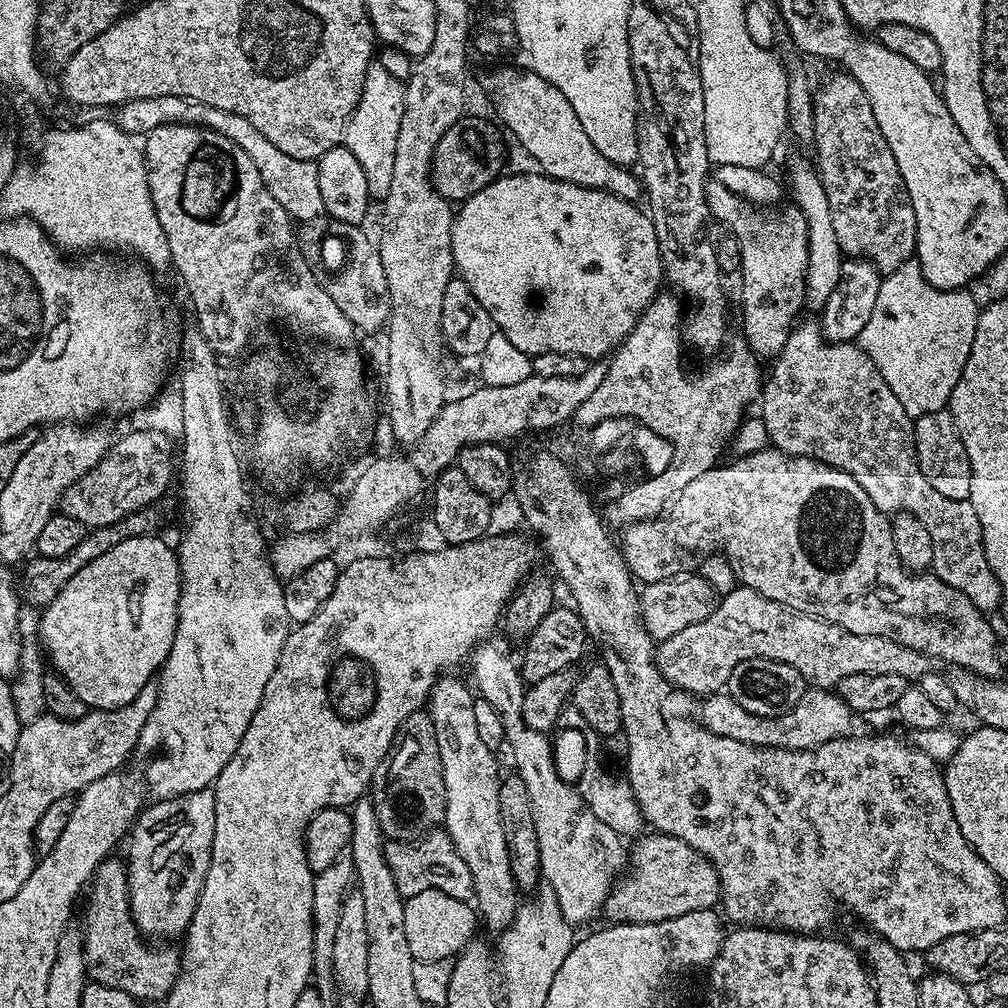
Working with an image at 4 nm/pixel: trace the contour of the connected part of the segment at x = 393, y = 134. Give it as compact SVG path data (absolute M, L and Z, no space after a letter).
M380 62L372 63L368 67L360 104L348 121L343 142L365 171L372 198L383 198L390 194L390 181L394 175L394 146L398 146L398 126L402 126L403 113L404 84L396 81L391 70L383 68Z

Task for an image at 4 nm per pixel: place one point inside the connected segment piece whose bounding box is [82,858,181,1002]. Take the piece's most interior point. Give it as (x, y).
(115, 954)

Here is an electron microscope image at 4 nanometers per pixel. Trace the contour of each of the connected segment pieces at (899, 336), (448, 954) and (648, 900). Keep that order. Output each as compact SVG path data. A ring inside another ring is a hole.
M915 258L903 263L898 270L887 273L880 281L873 313L856 340L878 367L882 378L901 402L902 408L914 420L926 414L943 411L947 407L954 386L962 376L966 360L972 355L981 305L970 293L967 289L944 291L930 286L922 274L919 260Z
M422 890L404 901L406 939L414 960L433 962L440 959L452 960L464 951L468 941L477 935L478 916L467 900L450 898L442 890Z
M653 831L652 836L641 835L631 845L630 855L626 864L633 872L621 875L612 886L612 892L606 898L602 909L602 916L605 921L614 924L645 924L646 922L662 922L670 918L678 918L687 912L694 910L706 910L716 908L720 904L720 879L714 870L714 866L705 856L698 854L694 846L686 846L682 838L665 836L662 832Z

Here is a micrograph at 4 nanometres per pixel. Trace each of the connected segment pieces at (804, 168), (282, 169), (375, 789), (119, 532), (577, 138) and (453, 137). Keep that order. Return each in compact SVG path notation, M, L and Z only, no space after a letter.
M811 163L808 164L800 164L793 170L790 196L808 219L808 273L804 298L809 309L823 310L830 294L834 294L834 286L838 286L842 253L834 234L834 222L830 222L830 202L826 202L826 190L820 181L820 173Z
M167 96L166 98L142 98L131 100L115 109L114 122L122 130L144 136L158 126L174 126L175 124L192 124L196 128L208 128L211 132L222 134L222 138L230 138L234 146L242 146L250 162L258 166L258 174L262 174L262 182L272 197L288 211L293 221L316 220L325 215L321 191L318 188L317 165L311 160L290 158L283 150L278 150L262 130L257 130L242 114L234 114L234 110L218 110L218 106L206 106L206 102L198 102L194 98Z
M427 711L410 714L406 722L400 724L398 743L388 753L383 764L372 775L370 796L375 803L377 818L380 820L383 835L388 840L419 840L427 832L439 829L446 814L446 782L442 758L438 754L438 738L434 734L434 722Z
M153 506L142 510L134 510L134 514L126 514L126 518L118 518L118 522L114 522L110 526L91 529L84 535L82 542L78 542L78 546L74 546L74 550L70 550L70 554L62 554L62 558L36 556L29 559L23 565L23 568L25 567L24 592L22 588L23 599L27 603L29 600L32 604L47 606L62 590L62 586L66 586L66 582L70 582L70 578L74 578L74 574L78 574L78 570L82 570L82 566L94 562L94 558L102 558L102 554L106 554L106 550L114 550L114 546L118 546L130 538L138 538L139 536L155 533L157 531L156 527L160 524L160 512L158 509L159 507Z
M498 68L482 78L482 86L492 99L498 115L504 119L503 127L516 135L516 140L536 159L536 164L545 176L556 180L574 182L578 186L600 188L603 192L612 192L623 200L639 201L642 196L642 184L628 173L627 167L610 162L590 142L578 114L566 108L564 96L552 83L546 82L530 68Z
M468 114L442 134L442 142L438 142L432 159L432 185L438 194L450 202L466 201L505 171L504 140L497 128L488 120Z

